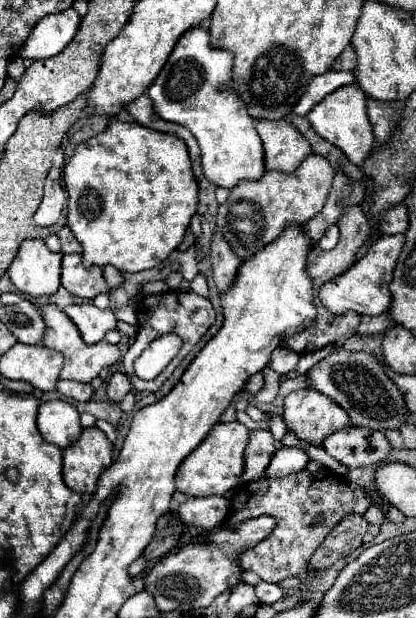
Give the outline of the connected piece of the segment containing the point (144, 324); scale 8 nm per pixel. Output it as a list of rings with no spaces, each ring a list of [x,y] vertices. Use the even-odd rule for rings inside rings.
[[[177,290],[177,292],[167,292],[167,294],[157,294],[157,296],[145,296],[145,298],[141,298],[139,304],[137,304],[137,318],[139,318],[139,332],[137,332],[135,344],[127,350],[127,354],[123,358],[123,366],[125,366],[125,374],[131,378],[131,384],[133,384],[135,390],[155,392],[173,374],[175,366],[195,348],[195,344],[207,332],[207,328],[215,322],[215,310],[213,310],[211,304],[209,306],[207,298],[203,298],[203,296],[195,294],[195,292],[181,292],[181,290]],[[161,334],[177,334],[183,340],[183,346],[181,346],[179,354],[169,362],[169,366],[155,380],[151,380],[151,382],[141,380],[141,378],[137,378],[137,374],[133,370],[133,362]]]

